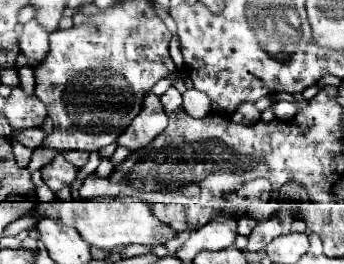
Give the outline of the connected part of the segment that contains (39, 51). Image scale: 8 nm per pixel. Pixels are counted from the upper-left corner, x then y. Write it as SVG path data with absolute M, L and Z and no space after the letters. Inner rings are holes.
M37 20L27 22L19 38L19 48L29 58L29 66L37 66L49 52L49 32Z

